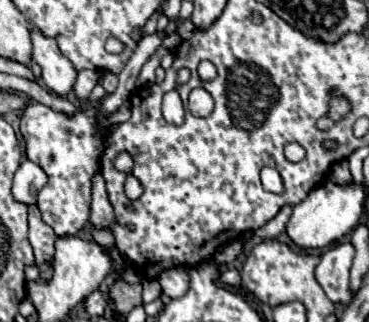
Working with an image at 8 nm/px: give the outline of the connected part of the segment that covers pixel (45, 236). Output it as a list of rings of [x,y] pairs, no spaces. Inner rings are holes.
[[[29,206],[29,242],[33,246],[33,254],[35,254],[35,264],[43,264],[49,262],[53,258],[53,244],[55,244],[57,236],[51,230],[51,226],[47,226],[41,220],[39,208],[37,206]]]

